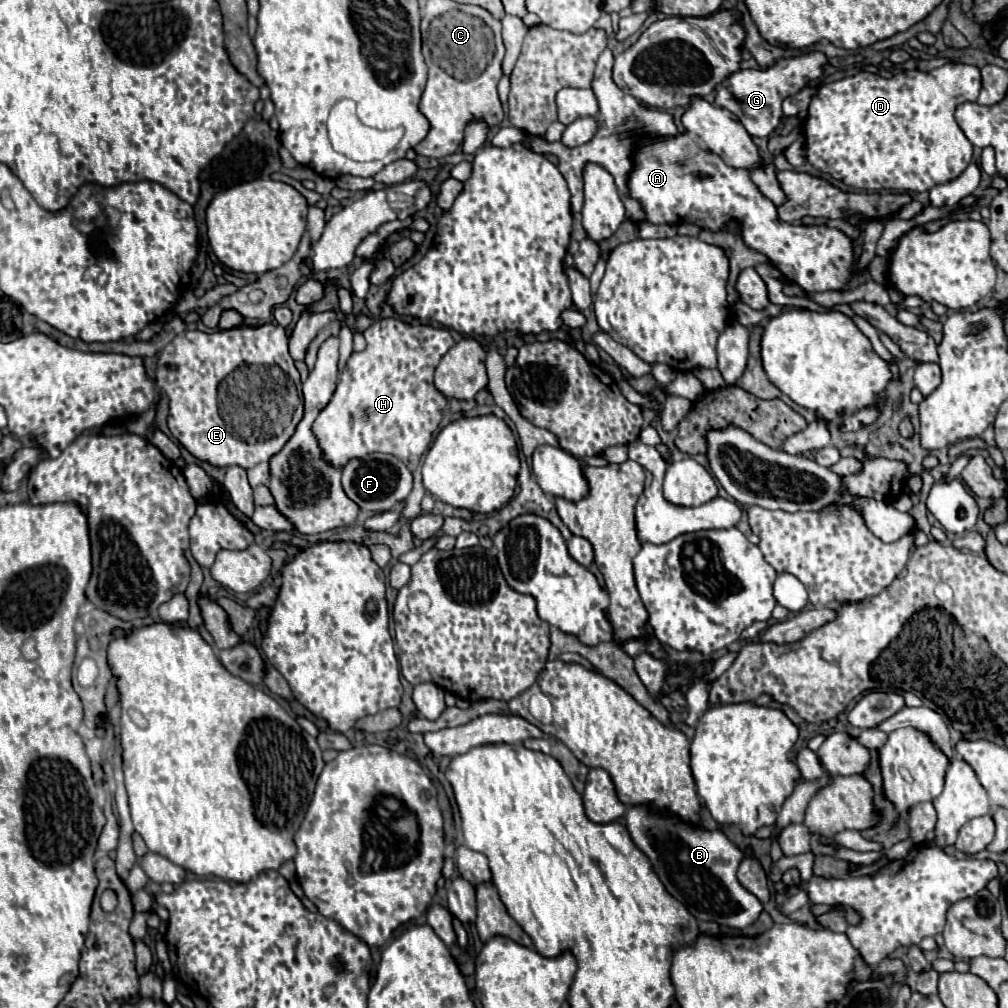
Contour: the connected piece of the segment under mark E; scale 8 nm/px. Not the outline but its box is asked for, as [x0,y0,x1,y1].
[155,324,303,468]

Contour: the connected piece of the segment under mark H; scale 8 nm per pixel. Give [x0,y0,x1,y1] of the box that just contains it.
[313,318,455,472]

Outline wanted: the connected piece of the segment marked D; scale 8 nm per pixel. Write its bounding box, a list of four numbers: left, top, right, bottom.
[803,62,981,192]

